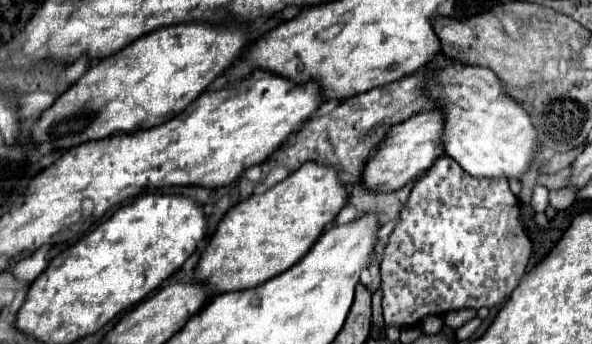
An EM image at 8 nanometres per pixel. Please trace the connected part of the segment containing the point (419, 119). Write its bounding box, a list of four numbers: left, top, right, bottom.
[361,109,445,193]

